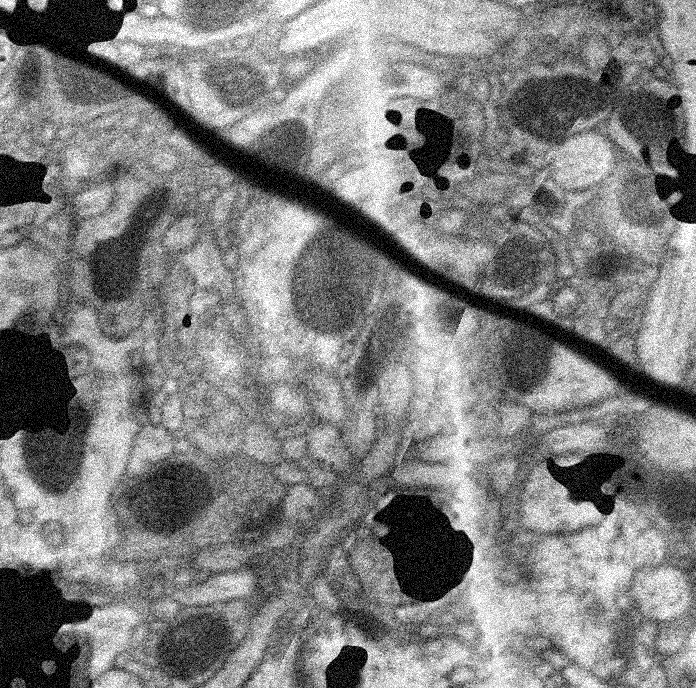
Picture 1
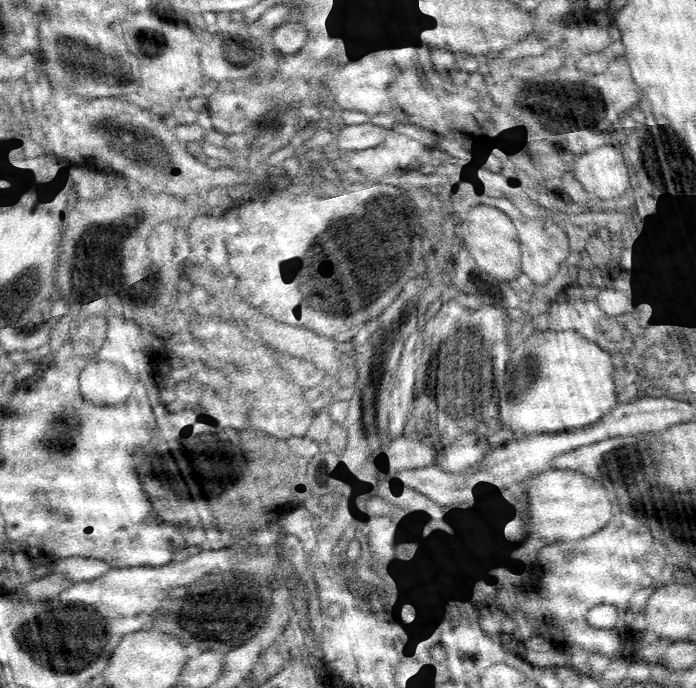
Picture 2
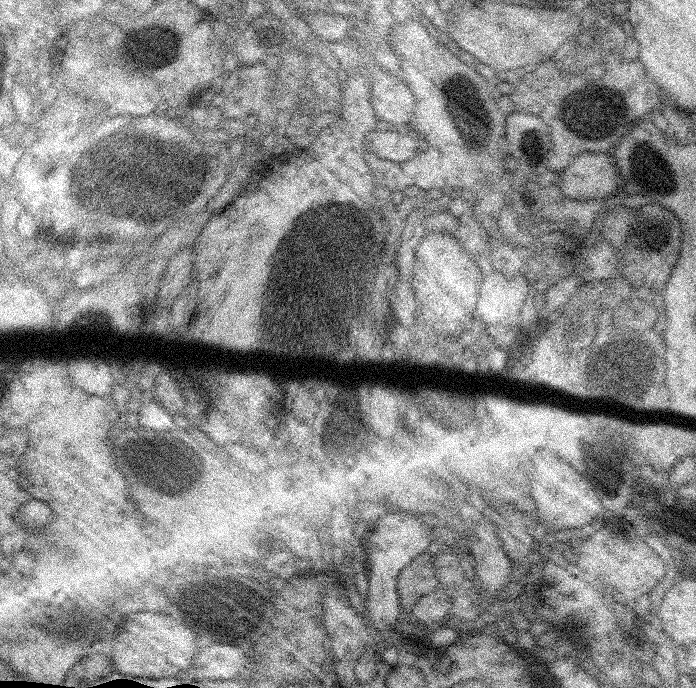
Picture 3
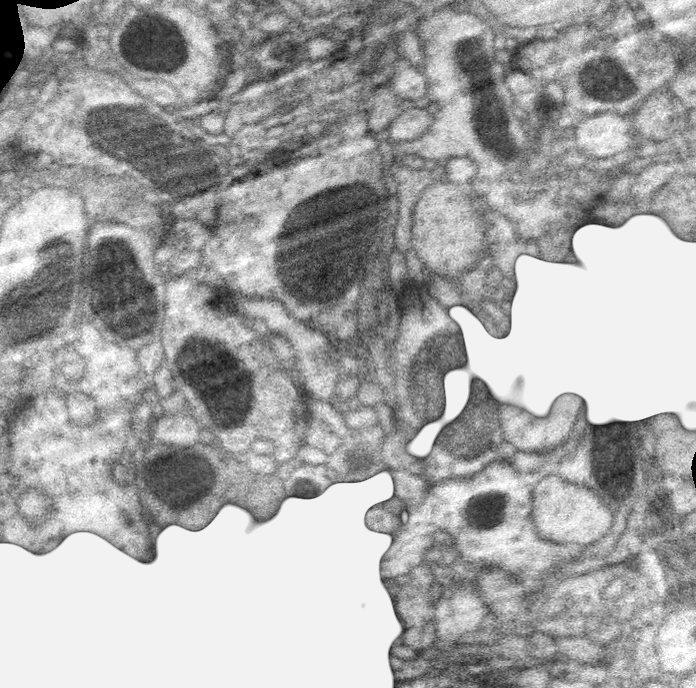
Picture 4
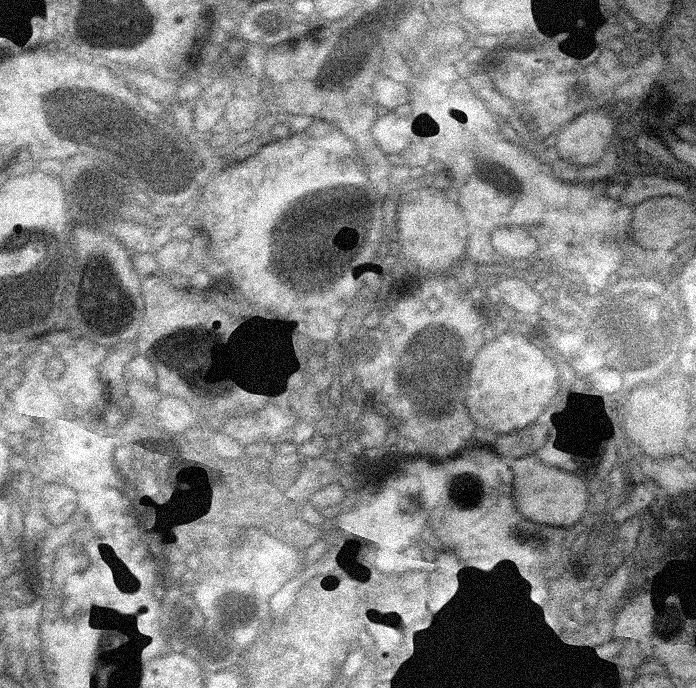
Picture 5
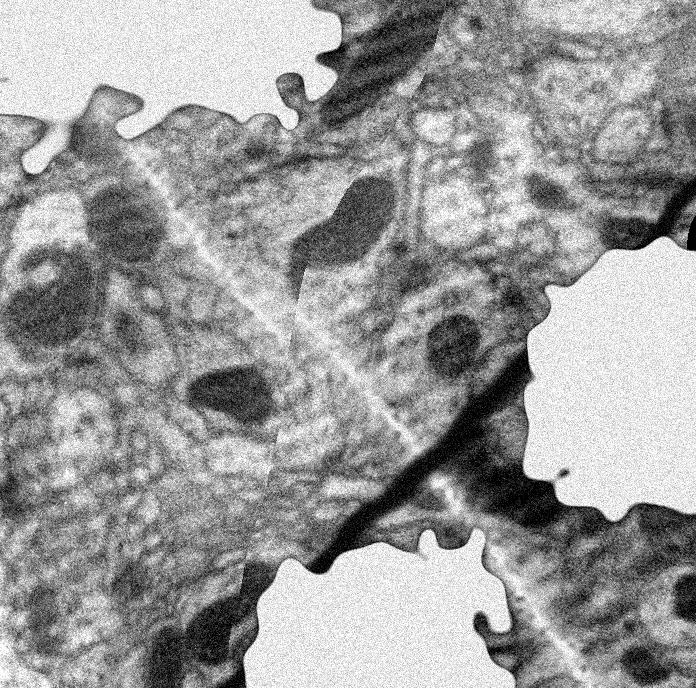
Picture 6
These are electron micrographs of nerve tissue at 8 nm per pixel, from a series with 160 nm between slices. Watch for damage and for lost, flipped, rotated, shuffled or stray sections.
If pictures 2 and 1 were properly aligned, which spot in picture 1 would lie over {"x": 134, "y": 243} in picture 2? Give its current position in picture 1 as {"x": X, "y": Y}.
{"x": 157, "y": 243}

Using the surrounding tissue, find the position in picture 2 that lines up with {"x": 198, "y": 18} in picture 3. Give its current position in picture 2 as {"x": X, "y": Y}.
{"x": 182, "y": 21}

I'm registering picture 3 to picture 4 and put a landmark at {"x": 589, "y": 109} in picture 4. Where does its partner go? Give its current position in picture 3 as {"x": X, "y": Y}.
{"x": 581, "y": 145}

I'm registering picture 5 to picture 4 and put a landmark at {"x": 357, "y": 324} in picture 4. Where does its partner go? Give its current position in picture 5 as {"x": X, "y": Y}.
{"x": 343, "y": 323}

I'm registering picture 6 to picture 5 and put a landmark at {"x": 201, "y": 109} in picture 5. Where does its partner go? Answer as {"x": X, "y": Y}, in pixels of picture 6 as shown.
{"x": 206, "y": 132}

